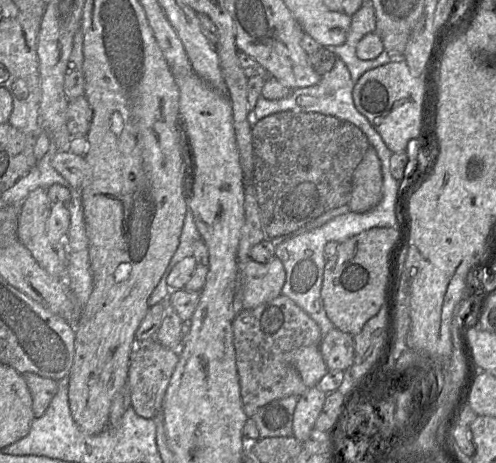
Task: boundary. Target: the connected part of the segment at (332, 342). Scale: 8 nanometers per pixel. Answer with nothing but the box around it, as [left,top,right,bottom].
[319,328,353,370]

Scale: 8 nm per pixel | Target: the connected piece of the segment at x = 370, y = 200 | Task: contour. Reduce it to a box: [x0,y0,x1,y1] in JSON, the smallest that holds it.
[348,145,383,213]

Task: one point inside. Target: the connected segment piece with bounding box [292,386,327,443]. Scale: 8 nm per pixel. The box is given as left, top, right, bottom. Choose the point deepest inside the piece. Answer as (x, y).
(310, 404)

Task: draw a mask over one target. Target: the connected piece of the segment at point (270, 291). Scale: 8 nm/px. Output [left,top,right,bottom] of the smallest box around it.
[239,257,286,309]

